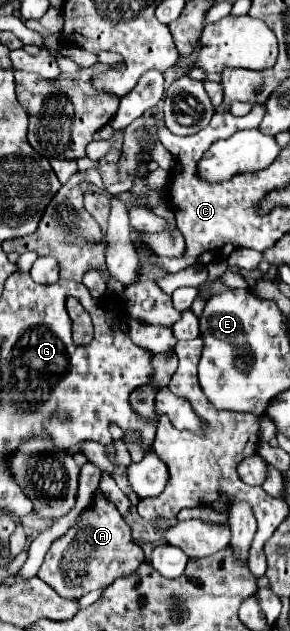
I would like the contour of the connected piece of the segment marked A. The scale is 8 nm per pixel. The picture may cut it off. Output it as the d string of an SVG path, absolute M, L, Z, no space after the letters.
M97 490L93 504L81 512L77 524L51 544L37 576L55 588L59 596L77 600L87 592L109 586L117 578L131 576L137 572L141 562L145 562L145 554L141 546L133 542L129 524L117 512L115 504Z

